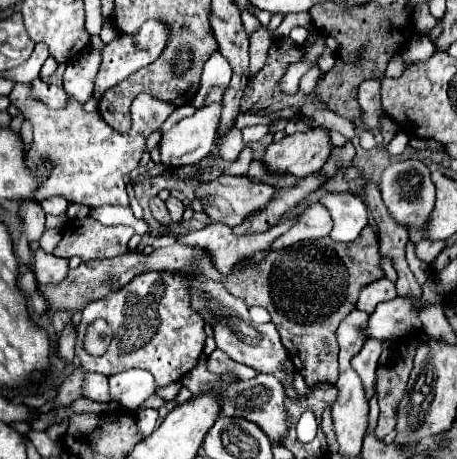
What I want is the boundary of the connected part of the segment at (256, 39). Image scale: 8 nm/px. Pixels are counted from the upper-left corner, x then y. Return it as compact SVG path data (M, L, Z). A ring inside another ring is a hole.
M260 28L250 36L249 48L249 77L260 71L266 62L268 49L273 40L273 33L265 28Z

